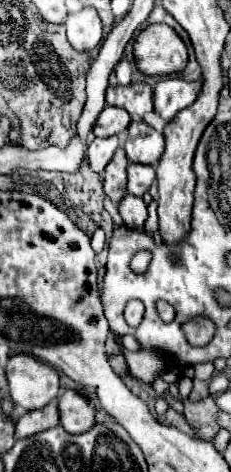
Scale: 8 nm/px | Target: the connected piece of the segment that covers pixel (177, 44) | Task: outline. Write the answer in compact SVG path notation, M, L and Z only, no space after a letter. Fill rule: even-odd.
M167 24L143 28L135 40L135 62L143 74L169 76L187 66L187 46Z

